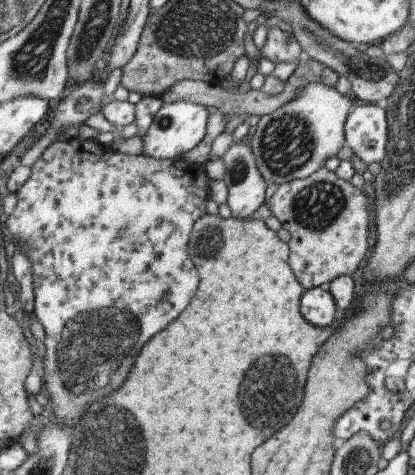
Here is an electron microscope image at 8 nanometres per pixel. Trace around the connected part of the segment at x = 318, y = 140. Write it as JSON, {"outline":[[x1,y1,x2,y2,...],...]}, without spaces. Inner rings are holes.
{"outline":[[316,82,309,83,282,107,261,116,255,134,249,139,257,157,258,167,270,184,282,185,295,179,305,178,324,165,328,157,335,156,344,146,344,123,350,109,357,102,352,95,338,93,334,86]]}

